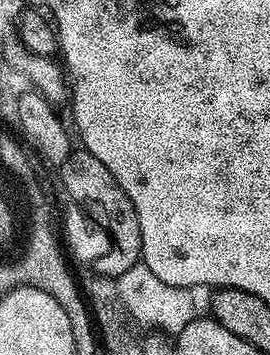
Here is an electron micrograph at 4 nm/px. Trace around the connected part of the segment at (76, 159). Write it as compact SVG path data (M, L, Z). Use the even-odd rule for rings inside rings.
M85 149L71 150L70 156L60 164L60 171L60 183L65 188L69 202L79 205L87 218L109 235L110 248L93 262L93 274L117 277L128 273L128 269L132 269L132 265L139 263L142 257L140 217L136 217L136 209L132 201L128 201L128 193L124 193L112 173L108 173L108 165L104 165L104 161L99 161L91 151Z

